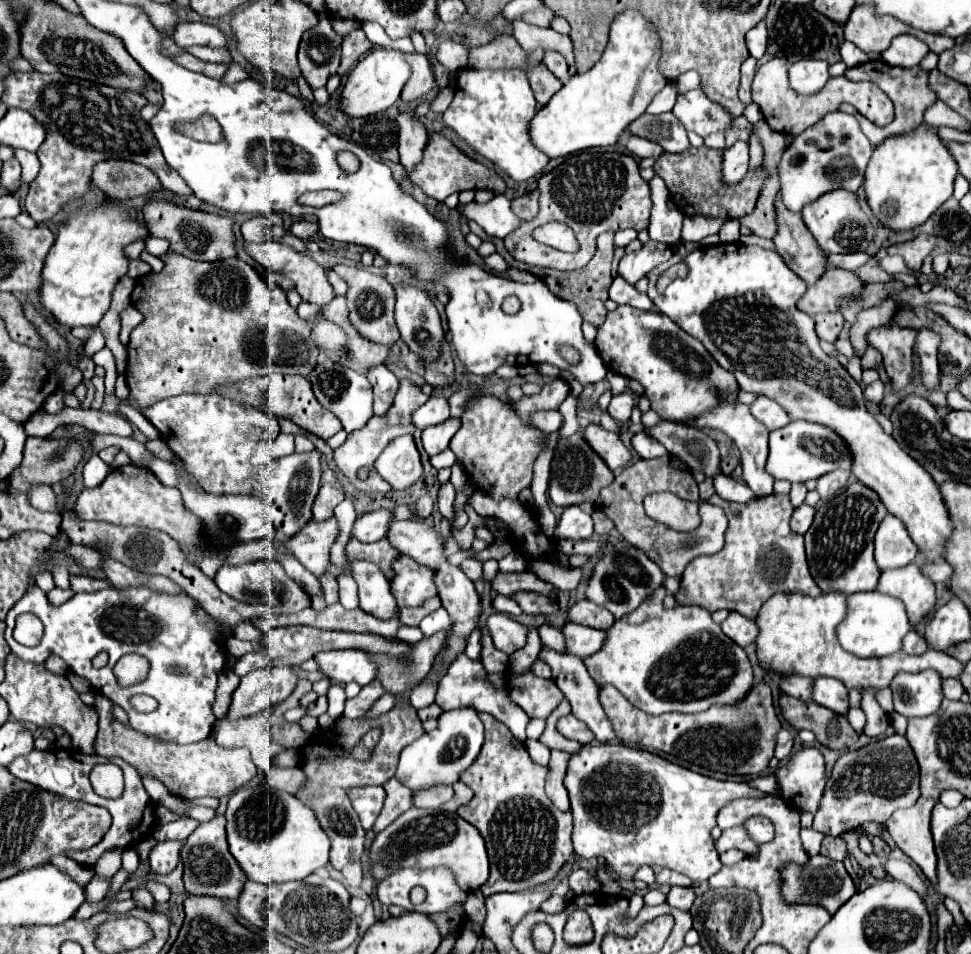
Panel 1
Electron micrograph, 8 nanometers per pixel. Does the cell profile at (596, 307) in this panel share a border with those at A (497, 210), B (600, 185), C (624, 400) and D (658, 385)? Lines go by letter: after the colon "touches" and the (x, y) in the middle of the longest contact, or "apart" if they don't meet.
A: touches (484, 230)
B: touches (555, 268)
C: apart
D: touches (604, 319)

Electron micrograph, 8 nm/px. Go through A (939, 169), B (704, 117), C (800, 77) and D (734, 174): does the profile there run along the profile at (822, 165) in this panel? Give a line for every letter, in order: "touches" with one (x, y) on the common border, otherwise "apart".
A: touches (866, 165)
B: apart
C: apart
D: apart

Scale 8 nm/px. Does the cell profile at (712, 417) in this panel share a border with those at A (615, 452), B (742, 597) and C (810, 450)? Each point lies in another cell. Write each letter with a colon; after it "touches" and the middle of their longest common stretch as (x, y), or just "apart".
A: apart
B: touches (765, 495)
C: touches (767, 458)

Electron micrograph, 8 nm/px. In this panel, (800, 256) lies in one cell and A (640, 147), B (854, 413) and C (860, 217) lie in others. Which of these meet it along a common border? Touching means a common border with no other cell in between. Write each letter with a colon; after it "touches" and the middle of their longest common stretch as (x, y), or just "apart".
A: apart
B: touches (789, 268)
C: touches (811, 234)

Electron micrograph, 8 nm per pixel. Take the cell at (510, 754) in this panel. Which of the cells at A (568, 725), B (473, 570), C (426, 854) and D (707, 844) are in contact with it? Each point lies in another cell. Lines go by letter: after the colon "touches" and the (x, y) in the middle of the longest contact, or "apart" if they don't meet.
A: apart
B: apart
C: touches (483, 841)
D: touches (572, 835)

